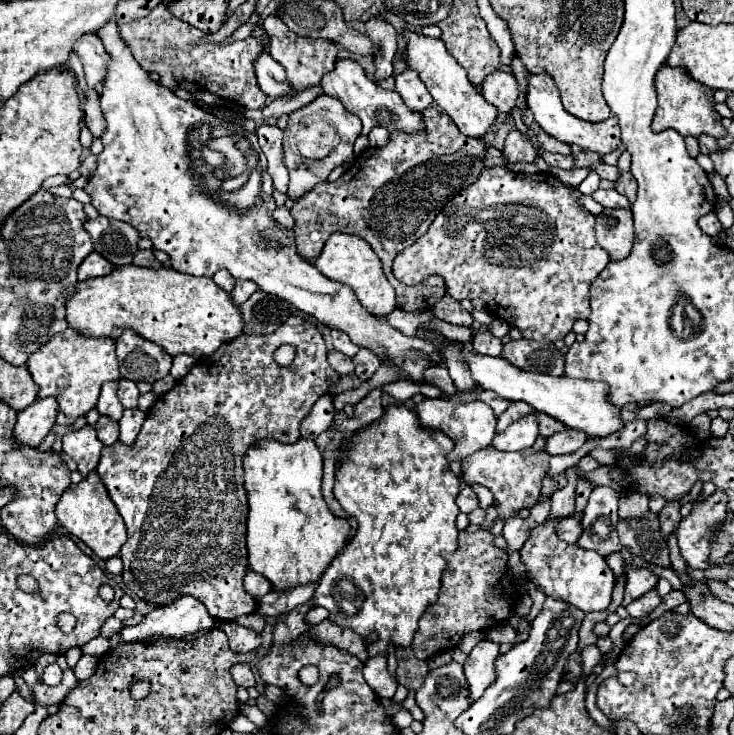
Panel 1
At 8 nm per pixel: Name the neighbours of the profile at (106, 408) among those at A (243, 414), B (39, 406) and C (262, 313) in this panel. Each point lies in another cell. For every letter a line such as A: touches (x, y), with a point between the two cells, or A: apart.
A: apart
B: apart
C: apart

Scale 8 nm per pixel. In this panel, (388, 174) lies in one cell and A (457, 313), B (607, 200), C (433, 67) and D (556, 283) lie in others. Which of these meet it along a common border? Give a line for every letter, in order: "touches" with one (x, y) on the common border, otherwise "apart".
A: touches (438, 301)
B: apart
C: touches (458, 127)
D: touches (423, 235)

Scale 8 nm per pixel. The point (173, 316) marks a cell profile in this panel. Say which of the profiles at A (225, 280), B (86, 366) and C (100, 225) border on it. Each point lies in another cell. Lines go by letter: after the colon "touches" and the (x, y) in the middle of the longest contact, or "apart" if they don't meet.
A: touches (219, 286)
B: touches (90, 335)
C: touches (123, 265)

